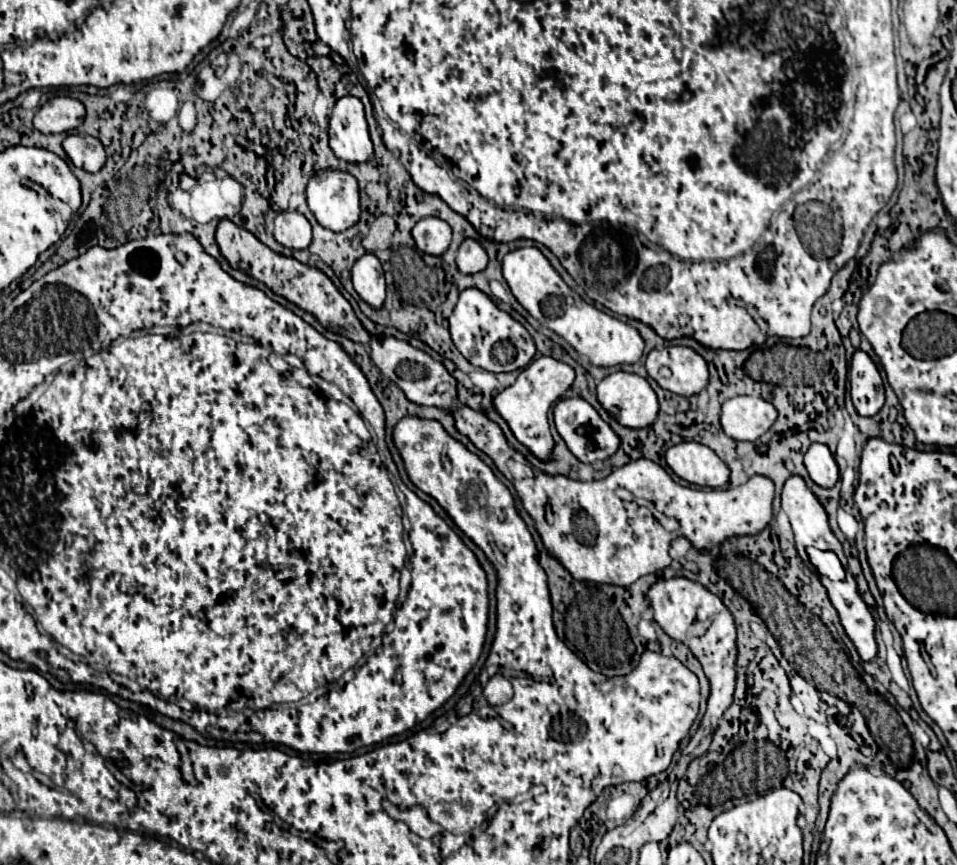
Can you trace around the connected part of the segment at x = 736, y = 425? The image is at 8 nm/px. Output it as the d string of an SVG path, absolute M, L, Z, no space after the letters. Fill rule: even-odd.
M740 395L722 405L722 429L738 441L756 441L772 427L776 417L776 407L762 397Z

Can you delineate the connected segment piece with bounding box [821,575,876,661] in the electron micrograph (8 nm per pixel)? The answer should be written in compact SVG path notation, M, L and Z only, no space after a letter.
M852 575L846 577L842 585L827 585L827 579L821 578L822 584L828 589L830 601L840 615L840 623L856 645L862 661L872 661L876 657L876 641L874 641L874 619L868 605L862 601L856 581Z

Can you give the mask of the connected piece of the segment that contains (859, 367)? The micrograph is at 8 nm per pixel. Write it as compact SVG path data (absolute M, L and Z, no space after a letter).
M856 349L848 373L850 373L850 395L856 411L868 417L878 413L880 407L884 405L884 387L874 361L862 349Z

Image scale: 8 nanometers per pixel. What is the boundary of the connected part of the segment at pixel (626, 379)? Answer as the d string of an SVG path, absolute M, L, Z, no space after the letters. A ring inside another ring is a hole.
M626 371L604 377L598 385L598 401L624 427L642 429L652 425L658 415L658 397L650 383Z

